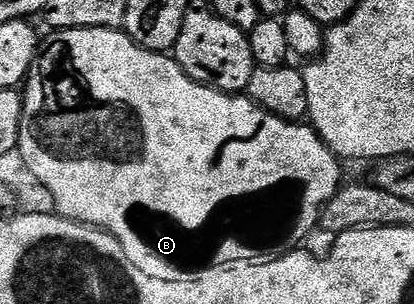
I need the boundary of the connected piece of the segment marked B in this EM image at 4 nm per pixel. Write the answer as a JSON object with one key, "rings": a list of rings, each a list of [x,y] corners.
{"rings":[[[61,29],[51,34],[52,38],[43,42],[42,48],[37,52],[34,63],[30,67],[27,78],[22,86],[22,96],[24,106],[22,107],[22,119],[20,120],[20,143],[18,154],[24,160],[24,165],[40,180],[40,185],[52,196],[52,201],[57,205],[59,216],[69,217],[72,221],[81,221],[84,225],[95,225],[97,229],[104,229],[107,233],[112,233],[122,243],[122,251],[138,267],[138,271],[146,271],[154,279],[166,279],[167,281],[186,281],[190,275],[201,273],[204,269],[213,269],[216,265],[235,265],[246,261],[267,261],[274,257],[282,257],[286,253],[291,253],[300,245],[315,229],[320,225],[320,215],[323,213],[326,203],[335,193],[340,190],[342,178],[340,178],[341,158],[329,151],[326,143],[320,138],[311,124],[300,121],[283,121],[278,115],[266,111],[257,105],[251,97],[247,95],[237,95],[234,93],[223,93],[217,89],[211,89],[209,85],[198,83],[182,71],[182,67],[168,53],[155,53],[149,49],[144,49],[137,45],[127,33],[119,29]]]}

